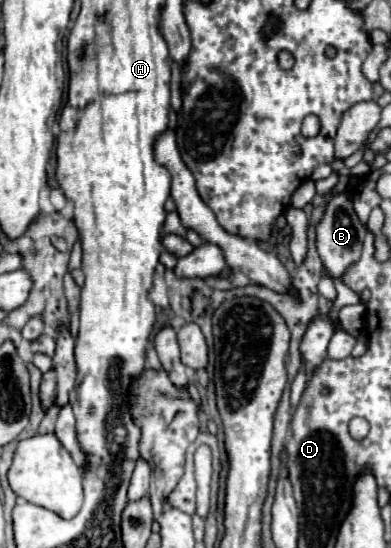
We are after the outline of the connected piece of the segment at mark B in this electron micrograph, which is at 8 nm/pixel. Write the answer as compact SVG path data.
M334 193L332 199L328 201L326 209L324 209L324 215L322 215L320 223L316 225L316 247L318 247L318 253L322 257L322 263L324 263L326 271L332 277L340 279L342 273L348 269L348 265L358 261L364 237L366 237L366 227L356 217L350 195L348 193Z

